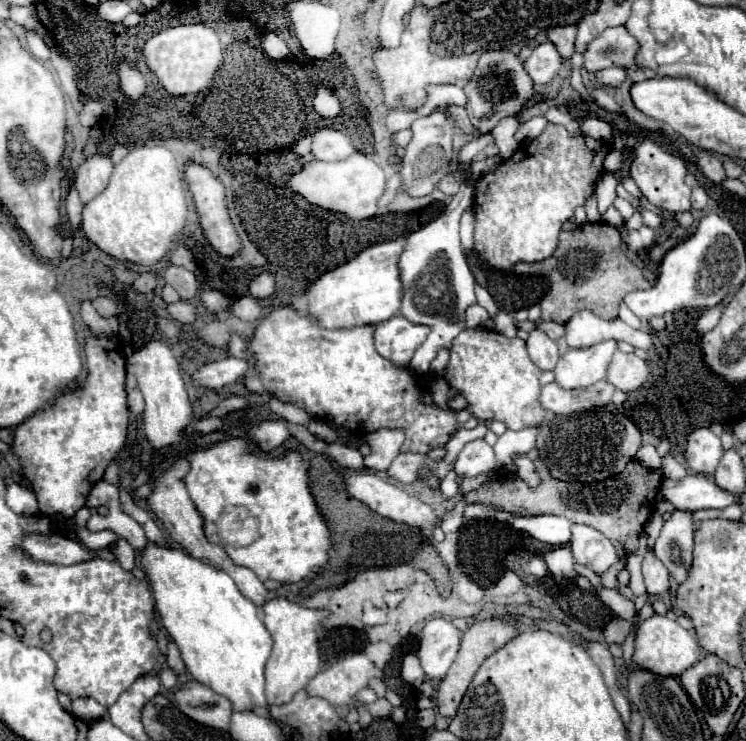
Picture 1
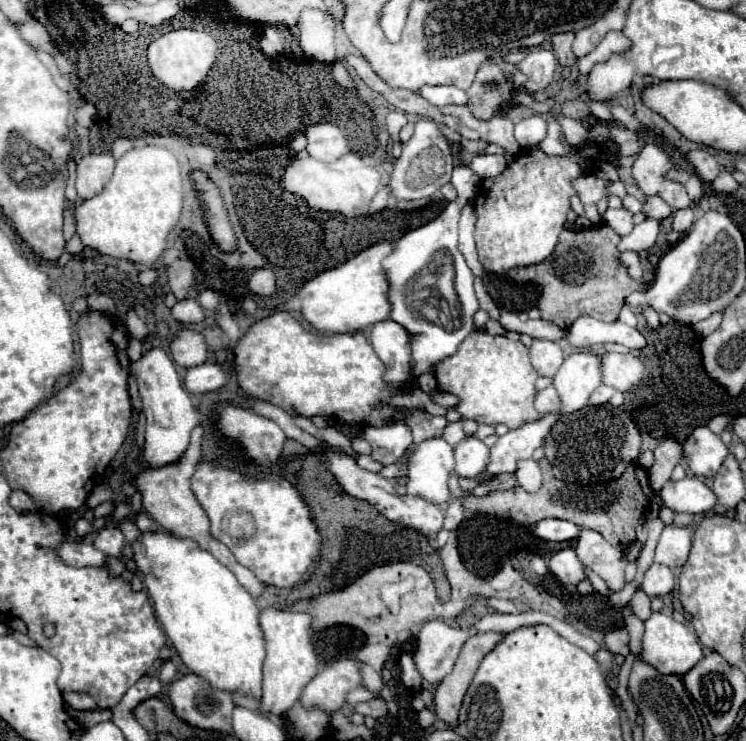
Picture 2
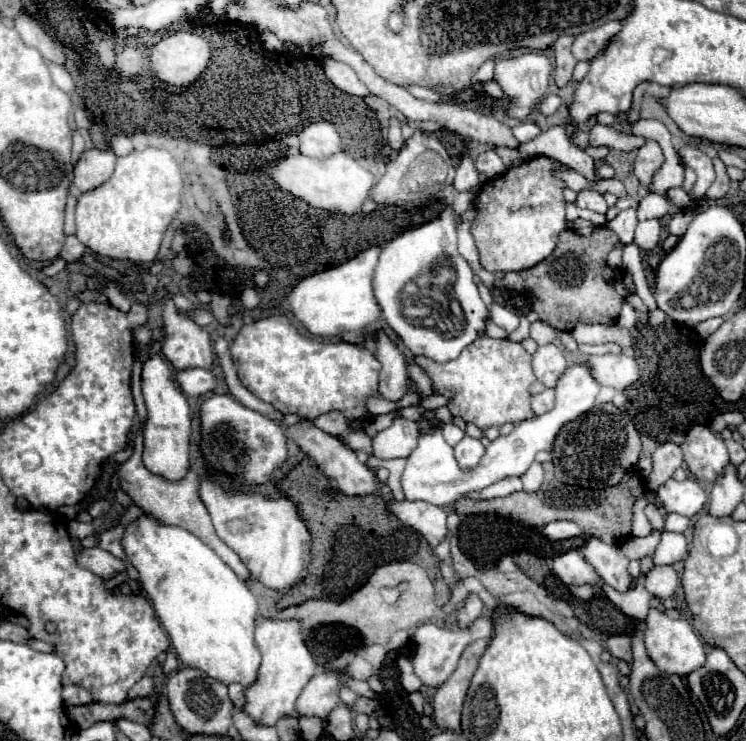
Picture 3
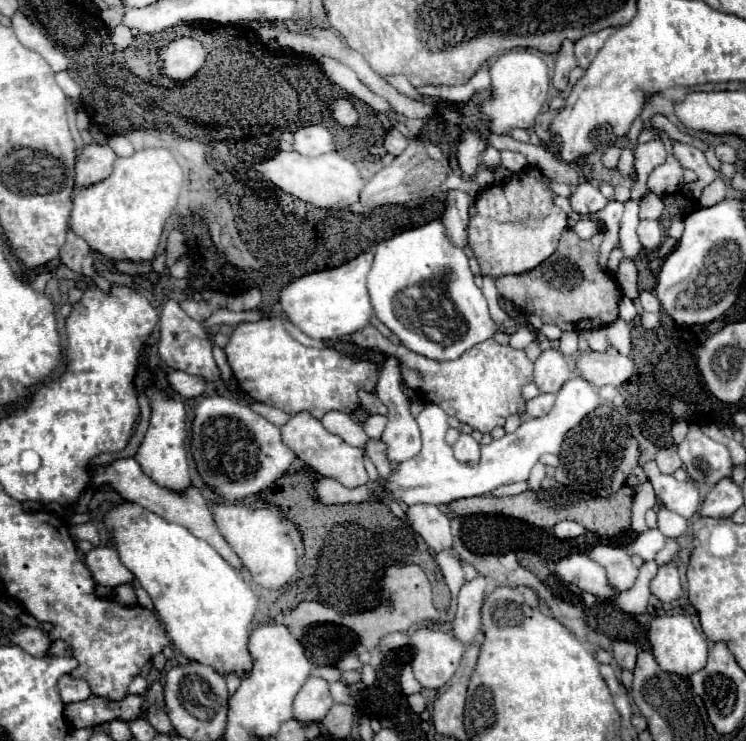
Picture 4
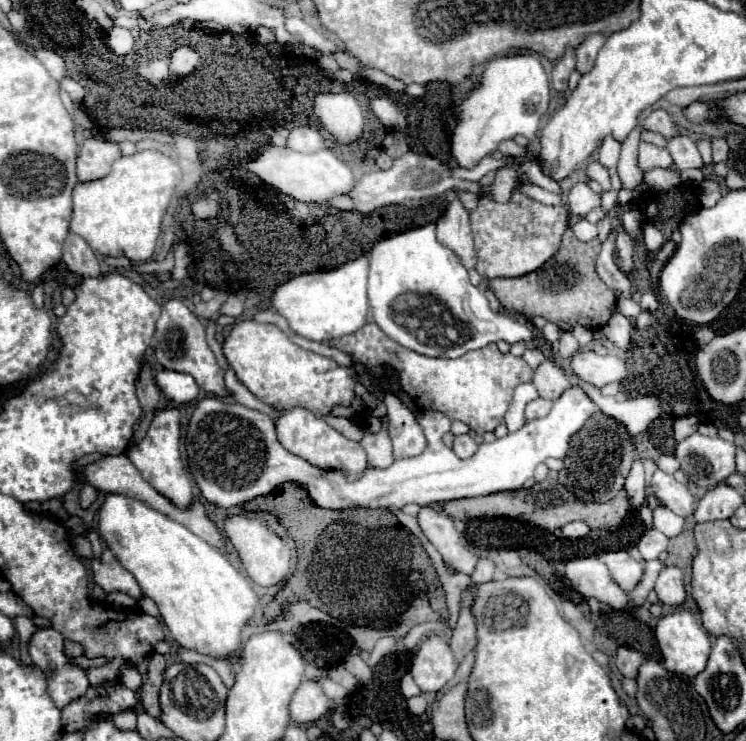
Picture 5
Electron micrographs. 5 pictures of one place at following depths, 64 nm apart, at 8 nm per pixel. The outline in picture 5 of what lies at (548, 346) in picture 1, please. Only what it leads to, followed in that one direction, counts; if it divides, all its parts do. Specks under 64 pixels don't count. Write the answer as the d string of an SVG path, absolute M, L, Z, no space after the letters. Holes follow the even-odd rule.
M546 358L536 368L532 382L534 382L536 390L540 392L540 396L548 398L548 400L556 400L556 396L560 396L560 392L564 392L564 388L570 386L564 366L554 358Z

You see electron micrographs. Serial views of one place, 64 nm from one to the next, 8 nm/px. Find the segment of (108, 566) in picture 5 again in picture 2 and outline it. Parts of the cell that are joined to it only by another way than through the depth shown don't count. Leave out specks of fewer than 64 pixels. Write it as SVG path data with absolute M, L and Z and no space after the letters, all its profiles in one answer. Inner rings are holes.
M62 542L56 548L60 560L68 566L104 566L106 554L86 542Z

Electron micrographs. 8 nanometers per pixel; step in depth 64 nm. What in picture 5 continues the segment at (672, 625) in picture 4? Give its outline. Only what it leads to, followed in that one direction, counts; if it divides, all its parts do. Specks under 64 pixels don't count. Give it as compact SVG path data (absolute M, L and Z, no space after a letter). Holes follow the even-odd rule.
M678 610L678 612L662 616L654 628L654 638L656 638L660 654L662 654L662 664L668 672L676 672L676 674L694 678L696 674L700 674L706 668L708 654L710 654L710 634L704 630L704 626L700 622L696 622L692 612Z

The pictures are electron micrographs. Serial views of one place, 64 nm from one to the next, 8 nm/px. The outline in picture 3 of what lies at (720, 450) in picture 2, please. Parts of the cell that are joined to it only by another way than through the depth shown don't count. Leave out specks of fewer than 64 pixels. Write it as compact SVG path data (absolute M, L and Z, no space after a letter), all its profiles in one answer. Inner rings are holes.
M694 426L682 442L684 462L692 476L700 482L714 482L728 460L728 450L724 440L716 440L708 426Z

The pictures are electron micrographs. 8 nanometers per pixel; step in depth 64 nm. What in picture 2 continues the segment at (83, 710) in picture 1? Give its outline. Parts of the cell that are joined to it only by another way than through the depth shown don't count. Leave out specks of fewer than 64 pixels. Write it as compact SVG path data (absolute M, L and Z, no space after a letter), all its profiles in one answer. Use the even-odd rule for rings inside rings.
M66 692L64 700L74 708L74 710L96 710L98 704L88 696L88 694L76 694L76 692Z

